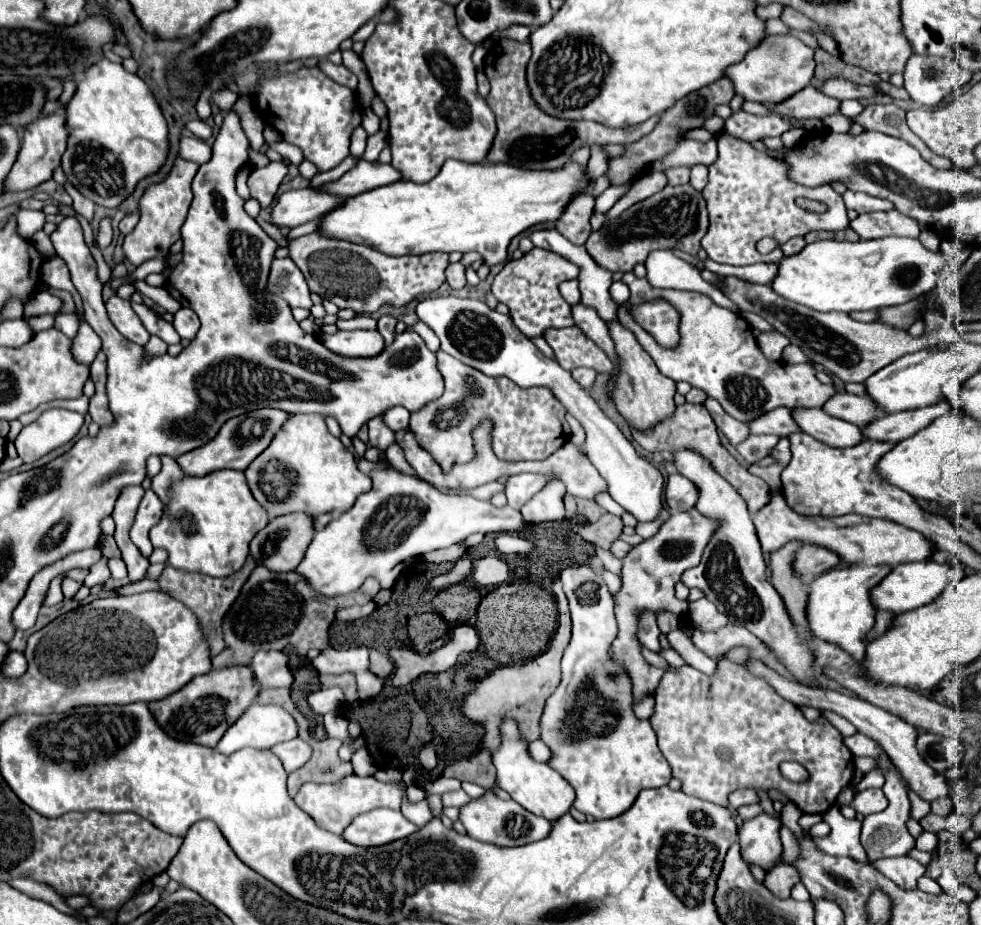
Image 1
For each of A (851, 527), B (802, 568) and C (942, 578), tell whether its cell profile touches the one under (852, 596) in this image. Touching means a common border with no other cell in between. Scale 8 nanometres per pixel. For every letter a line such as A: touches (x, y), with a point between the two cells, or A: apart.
A: touches (871, 564)
B: touches (823, 573)
C: touches (873, 587)

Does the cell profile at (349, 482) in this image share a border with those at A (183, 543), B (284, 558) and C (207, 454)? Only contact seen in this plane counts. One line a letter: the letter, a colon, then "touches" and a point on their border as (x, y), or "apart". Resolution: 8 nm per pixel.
A: touches (255, 497)
B: touches (293, 513)
C: touches (269, 443)

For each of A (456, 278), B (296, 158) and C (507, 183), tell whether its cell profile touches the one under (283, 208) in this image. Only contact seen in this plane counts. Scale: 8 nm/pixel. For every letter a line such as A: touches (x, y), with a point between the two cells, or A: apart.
A: apart
B: apart
C: touches (331, 210)

